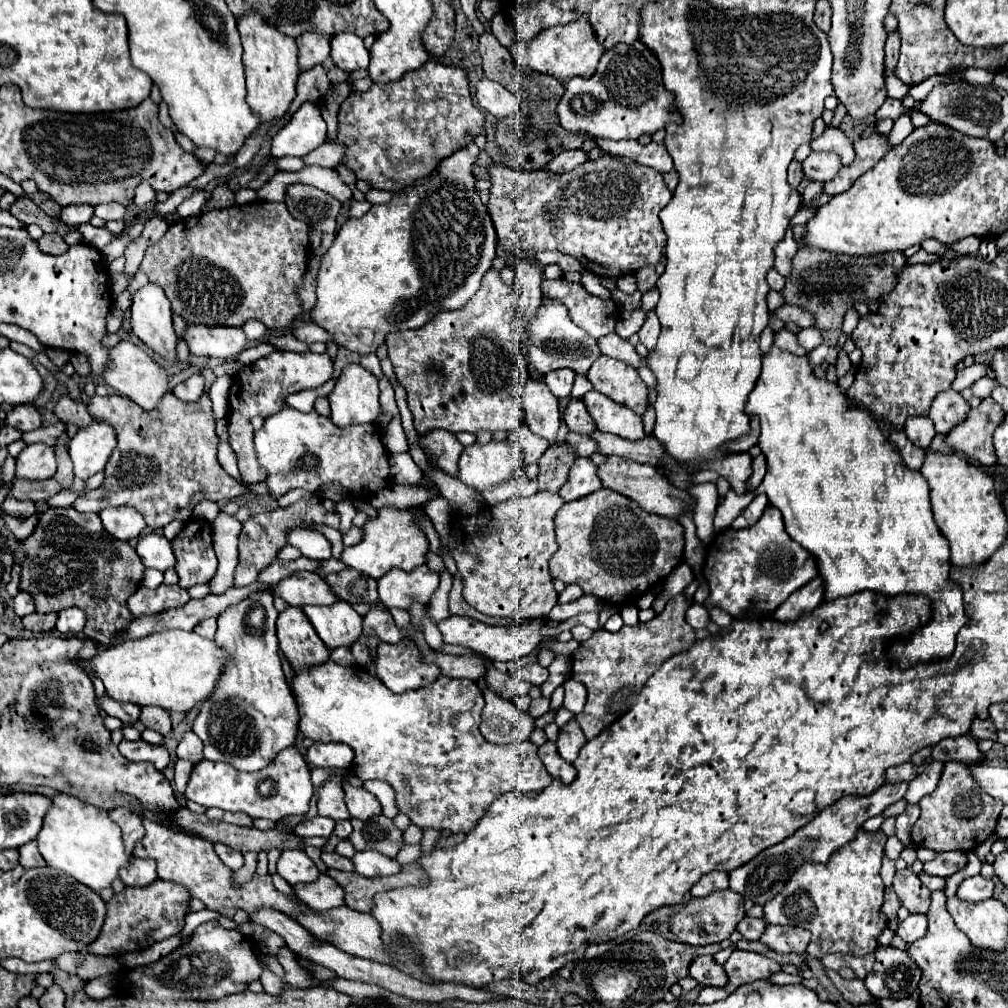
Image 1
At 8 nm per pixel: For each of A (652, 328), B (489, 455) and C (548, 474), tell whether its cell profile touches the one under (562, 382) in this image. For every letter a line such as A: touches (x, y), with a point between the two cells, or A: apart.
A: apart
B: apart
C: apart

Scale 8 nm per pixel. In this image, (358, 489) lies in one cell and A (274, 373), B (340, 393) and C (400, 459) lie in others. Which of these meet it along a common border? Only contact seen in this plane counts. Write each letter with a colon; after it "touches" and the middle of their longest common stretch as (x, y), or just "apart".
A: touches (257, 457)
B: touches (348, 425)
C: touches (389, 468)

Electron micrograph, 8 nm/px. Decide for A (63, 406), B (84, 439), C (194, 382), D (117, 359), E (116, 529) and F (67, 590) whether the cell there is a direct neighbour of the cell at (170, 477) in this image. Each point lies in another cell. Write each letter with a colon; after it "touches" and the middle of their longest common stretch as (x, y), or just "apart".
A: touches (89, 413)
B: touches (115, 436)
C: touches (186, 401)
D: touches (137, 403)
E: touches (132, 507)
F: touches (83, 512)

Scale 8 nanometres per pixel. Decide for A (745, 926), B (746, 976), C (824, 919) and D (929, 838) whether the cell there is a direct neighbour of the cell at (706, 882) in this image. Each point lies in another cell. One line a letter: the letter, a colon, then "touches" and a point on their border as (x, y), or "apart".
A: apart
B: apart
C: apart
D: apart

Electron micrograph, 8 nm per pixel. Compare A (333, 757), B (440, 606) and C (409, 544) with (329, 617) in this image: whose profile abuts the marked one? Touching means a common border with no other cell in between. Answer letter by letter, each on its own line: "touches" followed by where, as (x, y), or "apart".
A: apart
B: apart
C: apart

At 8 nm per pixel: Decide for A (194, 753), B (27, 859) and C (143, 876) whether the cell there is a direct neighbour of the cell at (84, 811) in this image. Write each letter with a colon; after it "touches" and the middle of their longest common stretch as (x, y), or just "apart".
A: apart
B: touches (40, 852)
C: touches (124, 867)

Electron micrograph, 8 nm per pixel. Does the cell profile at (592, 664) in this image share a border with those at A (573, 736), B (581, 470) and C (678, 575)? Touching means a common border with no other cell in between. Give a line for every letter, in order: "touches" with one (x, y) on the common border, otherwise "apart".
A: touches (581, 729)
B: apart
C: touches (668, 601)

